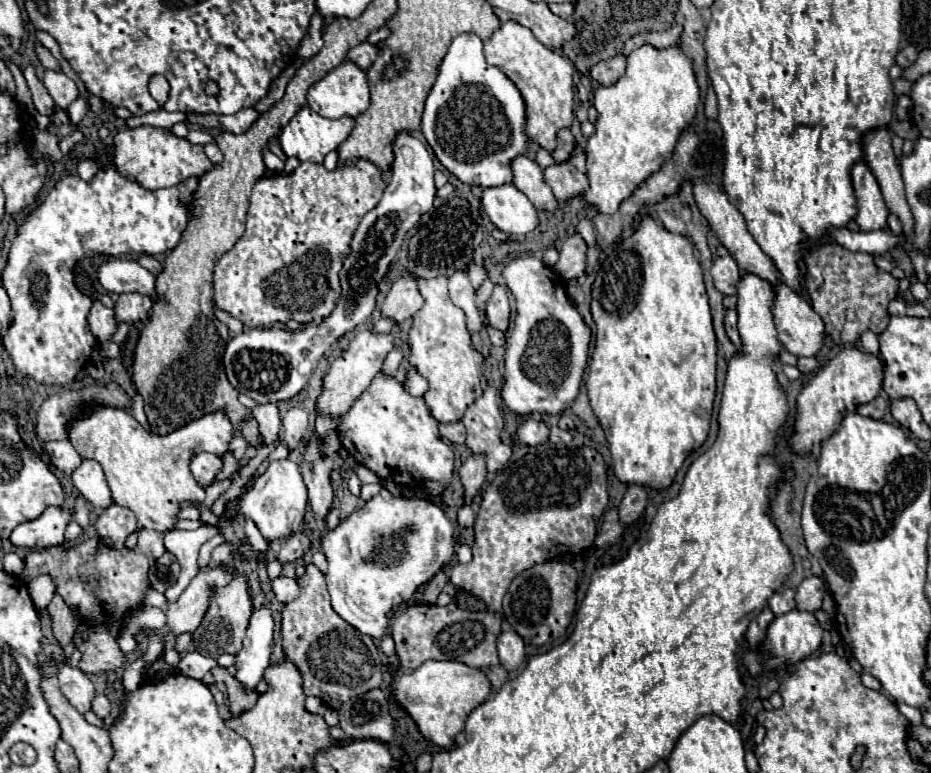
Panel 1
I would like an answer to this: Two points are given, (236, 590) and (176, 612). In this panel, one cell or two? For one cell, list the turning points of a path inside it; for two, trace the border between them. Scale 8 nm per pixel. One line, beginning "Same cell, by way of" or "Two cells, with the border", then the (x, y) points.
Two cells, with the border (192, 634), (201, 624), (209, 608), (214, 590), (218, 586), (224, 587), (232, 581), (232, 575), (229, 570)

